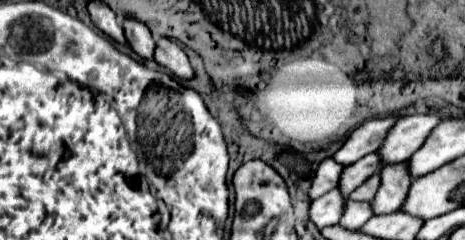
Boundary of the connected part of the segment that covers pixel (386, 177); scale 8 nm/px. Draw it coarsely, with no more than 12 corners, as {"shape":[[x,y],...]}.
{"shape":[[405,162],[381,170],[381,186],[373,212],[401,208],[413,176]]}

